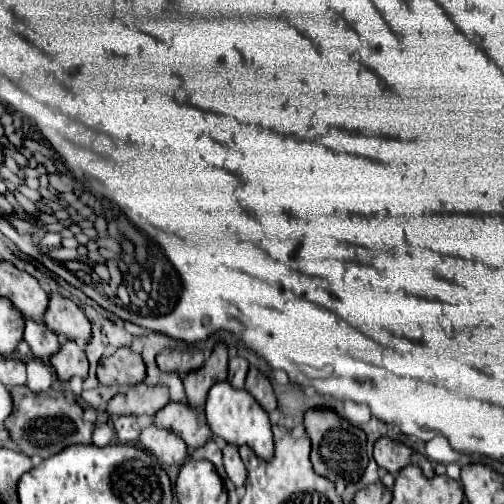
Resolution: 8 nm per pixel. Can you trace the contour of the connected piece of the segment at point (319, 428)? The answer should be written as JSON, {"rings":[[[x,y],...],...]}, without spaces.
{"rings":[[[308,410],[304,416],[304,430],[310,438],[312,452],[310,460],[314,464],[314,472],[328,478],[336,484],[336,480],[344,480],[346,484],[358,482],[368,466],[366,454],[366,434],[360,428],[342,428],[344,420],[332,410]]]}

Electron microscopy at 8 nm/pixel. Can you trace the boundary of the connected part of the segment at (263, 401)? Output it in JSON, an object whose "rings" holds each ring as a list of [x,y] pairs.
{"rings":[[[250,368],[248,378],[246,378],[246,390],[254,396],[254,400],[256,400],[266,412],[274,412],[274,410],[276,410],[274,390],[272,390],[268,378],[266,378],[258,368]]]}

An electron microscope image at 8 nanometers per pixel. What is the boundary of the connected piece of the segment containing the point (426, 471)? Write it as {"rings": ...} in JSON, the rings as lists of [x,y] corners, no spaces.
{"rings":[[[380,438],[374,444],[374,460],[380,468],[384,468],[390,474],[396,474],[398,470],[402,470],[408,464],[416,464],[422,468],[422,474],[426,478],[434,476],[432,462],[428,458],[416,454],[412,448],[400,444],[400,442],[394,442],[390,438]]]}

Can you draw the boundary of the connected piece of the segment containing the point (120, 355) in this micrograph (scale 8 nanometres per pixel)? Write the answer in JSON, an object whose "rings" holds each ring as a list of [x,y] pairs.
{"rings":[[[118,348],[112,356],[104,356],[98,362],[98,382],[104,386],[136,386],[144,382],[146,378],[146,366],[138,352],[132,352],[130,348]]]}

